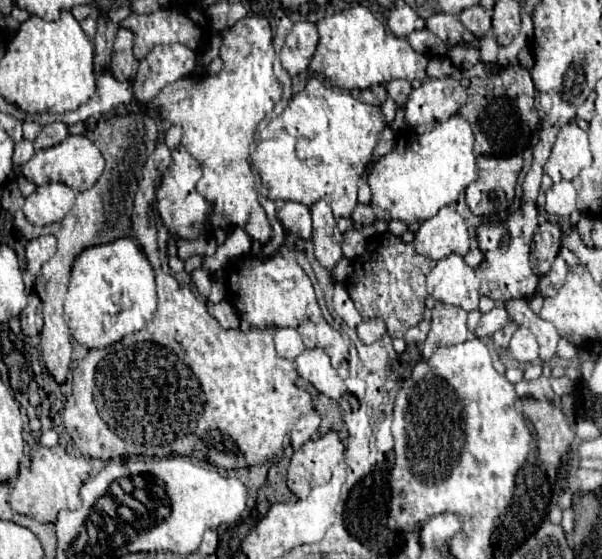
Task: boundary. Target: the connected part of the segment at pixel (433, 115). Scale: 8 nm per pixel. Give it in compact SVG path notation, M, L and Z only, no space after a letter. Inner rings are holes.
M451 77L427 79L411 91L405 103L405 121L413 131L425 133L457 115L465 103L467 91L459 81Z

